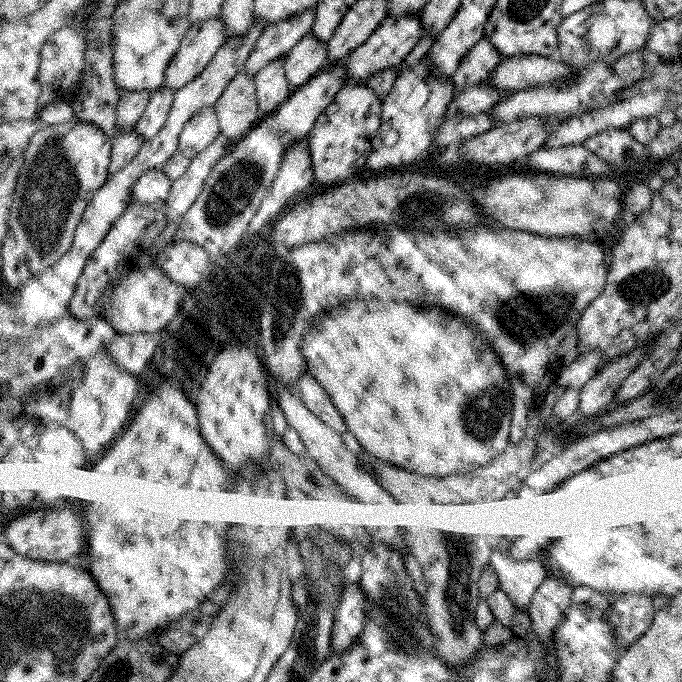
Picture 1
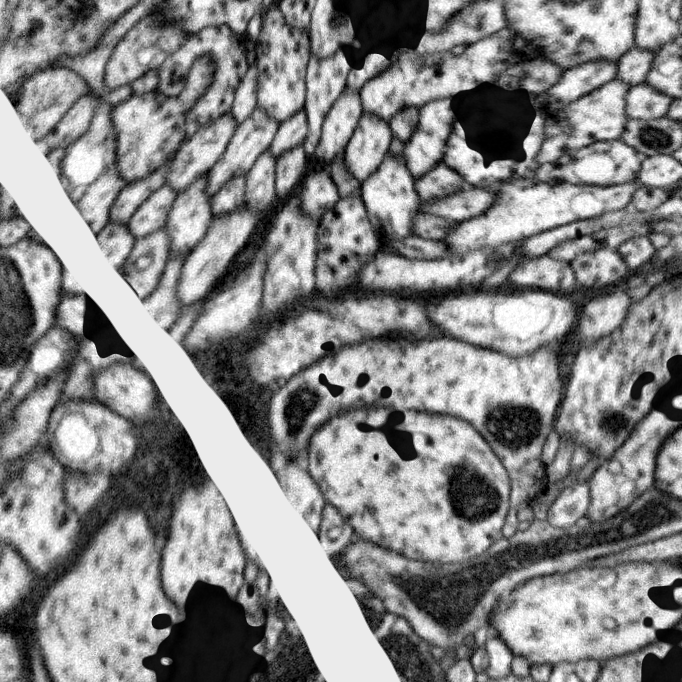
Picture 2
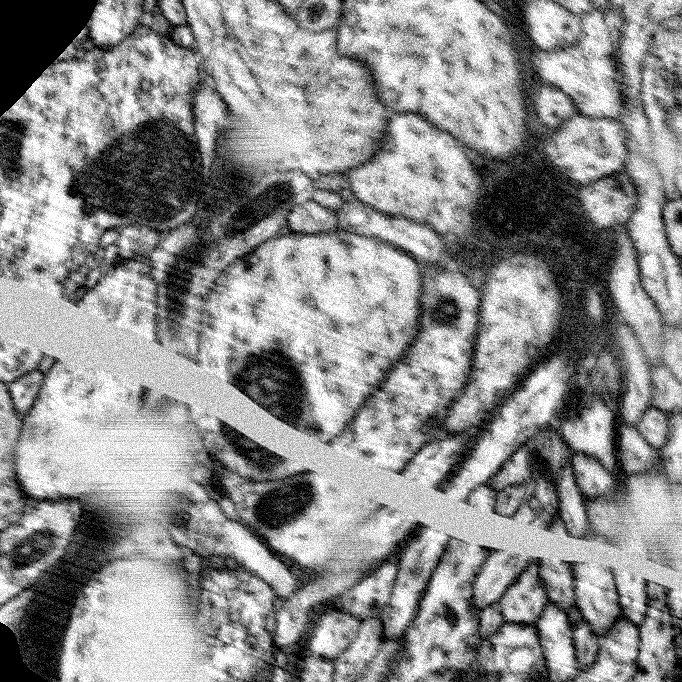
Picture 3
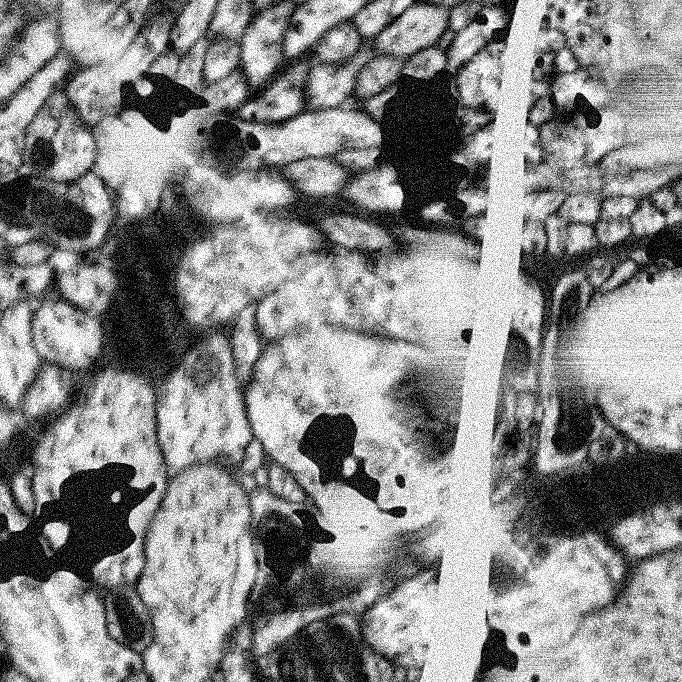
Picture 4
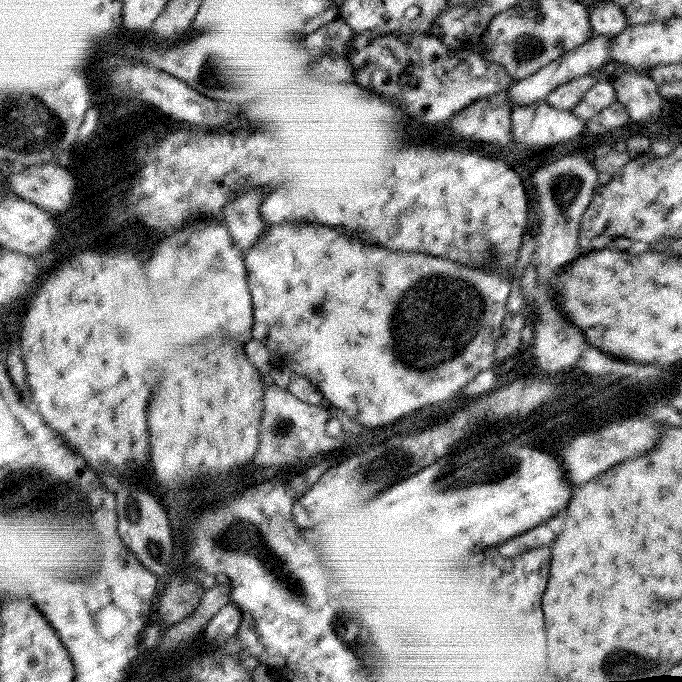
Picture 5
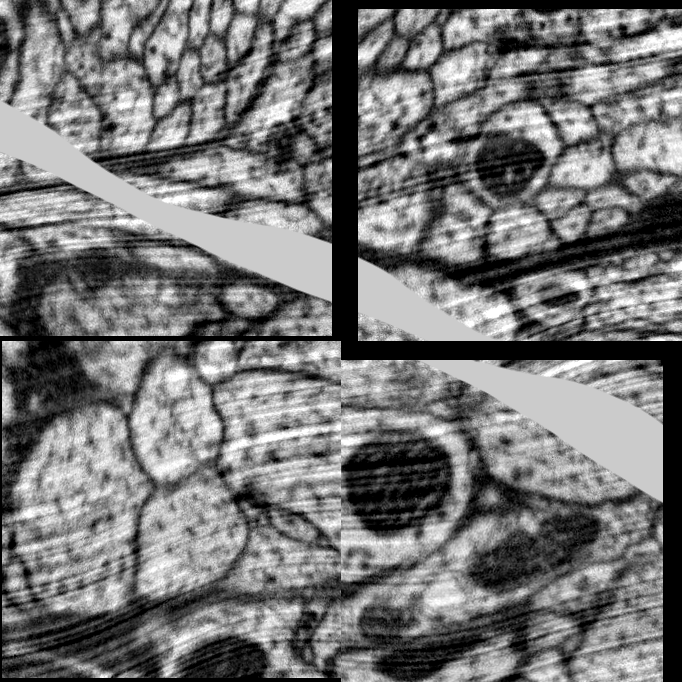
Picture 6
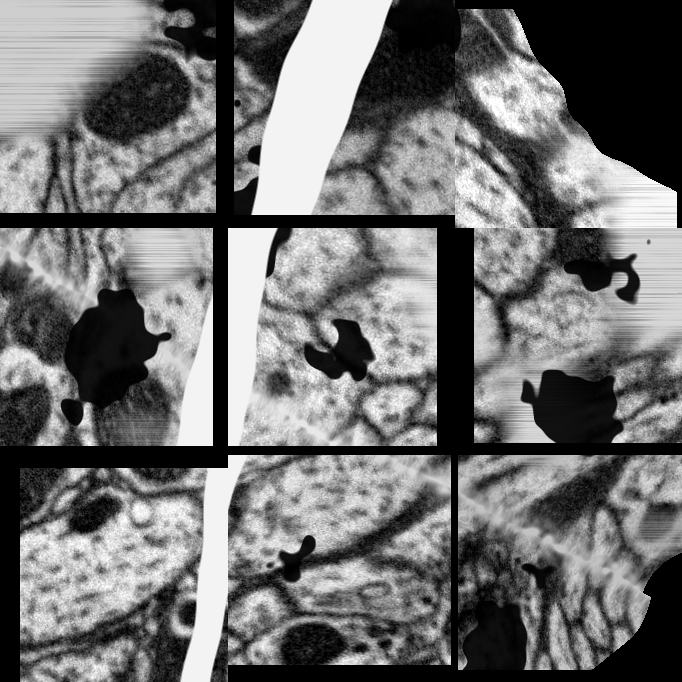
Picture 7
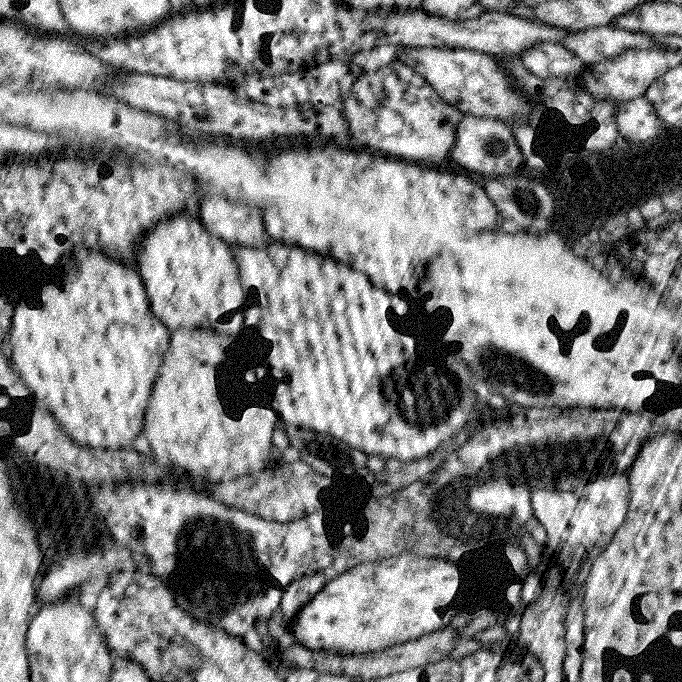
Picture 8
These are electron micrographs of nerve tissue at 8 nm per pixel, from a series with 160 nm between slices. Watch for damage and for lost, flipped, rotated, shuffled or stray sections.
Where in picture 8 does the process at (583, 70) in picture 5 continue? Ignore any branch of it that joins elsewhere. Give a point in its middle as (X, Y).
(630, 75)

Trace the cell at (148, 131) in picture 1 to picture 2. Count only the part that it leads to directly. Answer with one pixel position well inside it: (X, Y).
(152, 215)

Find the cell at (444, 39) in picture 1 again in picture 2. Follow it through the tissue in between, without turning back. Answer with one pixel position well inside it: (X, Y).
(436, 121)

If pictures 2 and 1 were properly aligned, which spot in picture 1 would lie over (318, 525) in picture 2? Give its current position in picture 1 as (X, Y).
(300, 396)

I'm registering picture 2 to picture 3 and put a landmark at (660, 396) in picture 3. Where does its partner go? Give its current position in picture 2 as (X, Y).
(244, 165)

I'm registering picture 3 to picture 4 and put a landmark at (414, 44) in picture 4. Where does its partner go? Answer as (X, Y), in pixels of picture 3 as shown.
(598, 614)

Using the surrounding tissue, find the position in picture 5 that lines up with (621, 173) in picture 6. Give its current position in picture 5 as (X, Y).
(634, 60)

